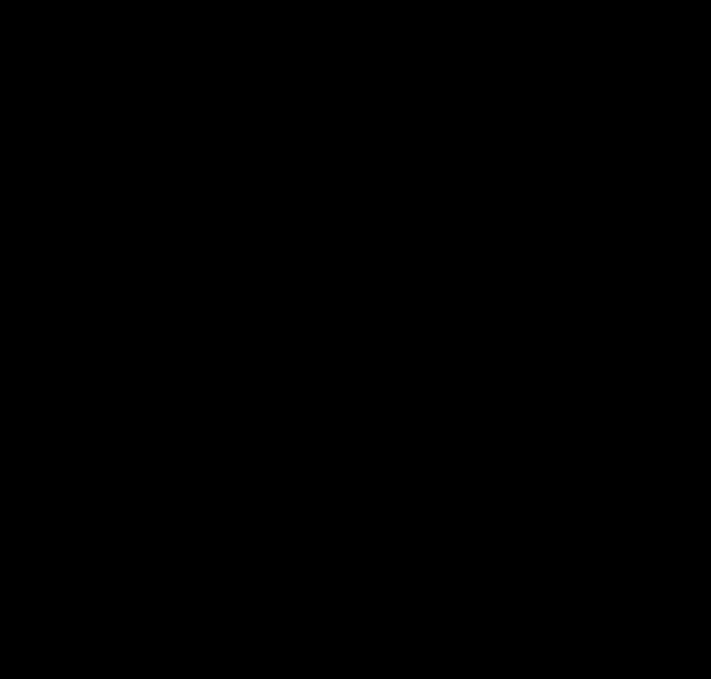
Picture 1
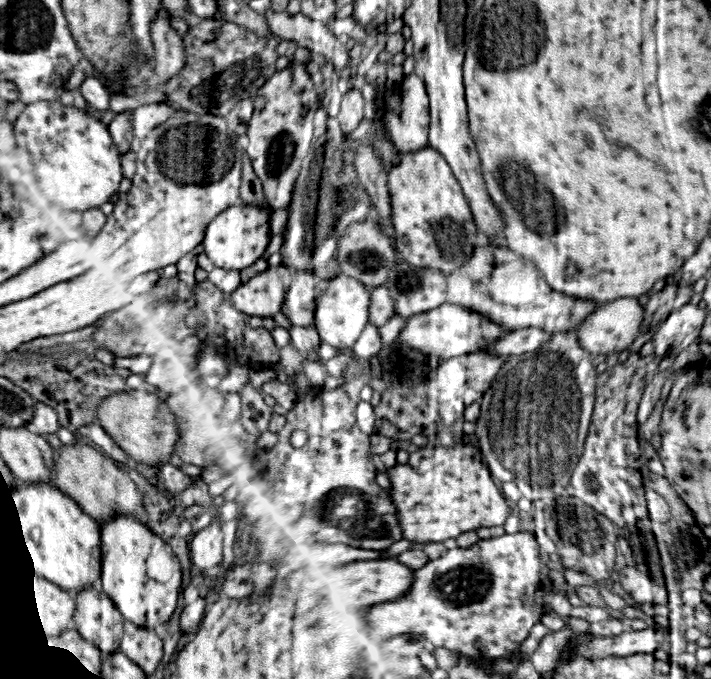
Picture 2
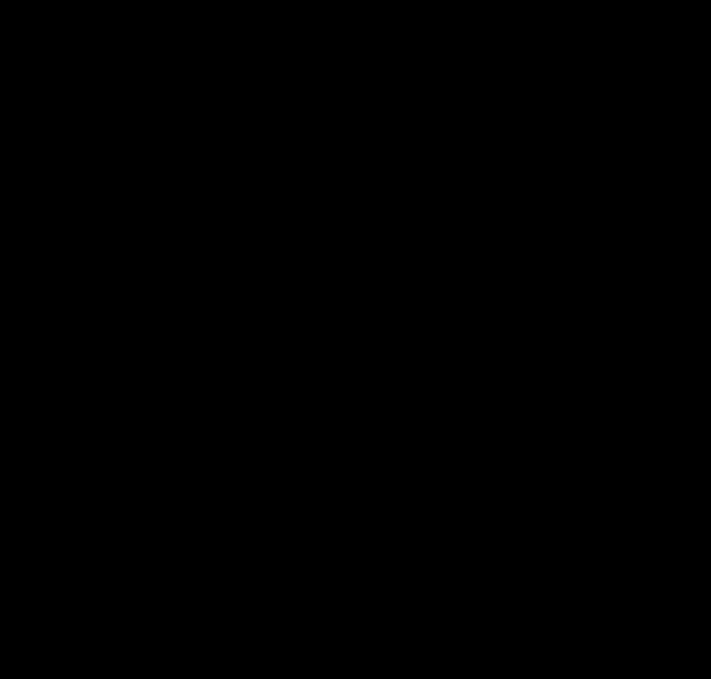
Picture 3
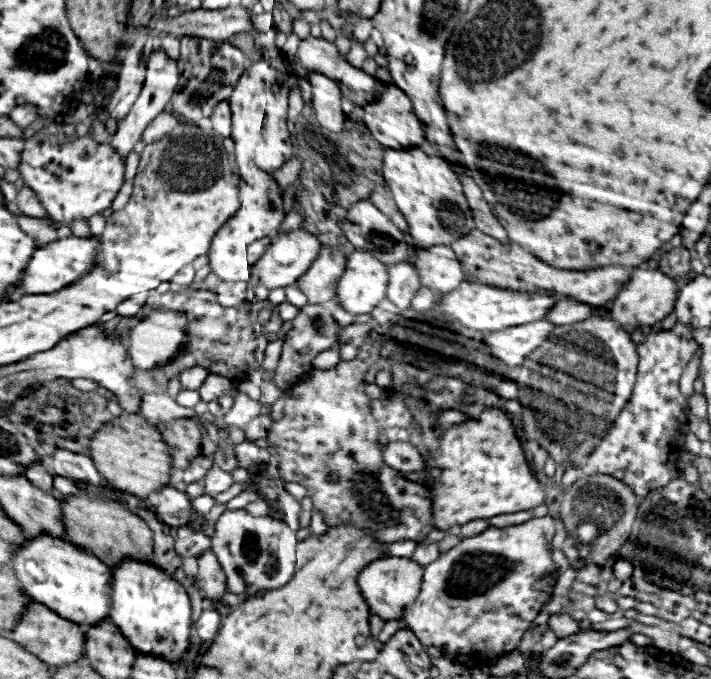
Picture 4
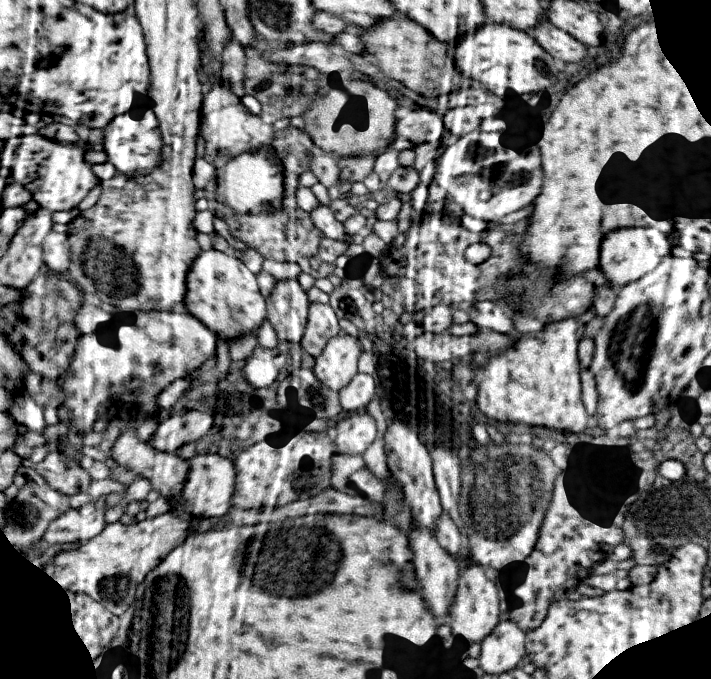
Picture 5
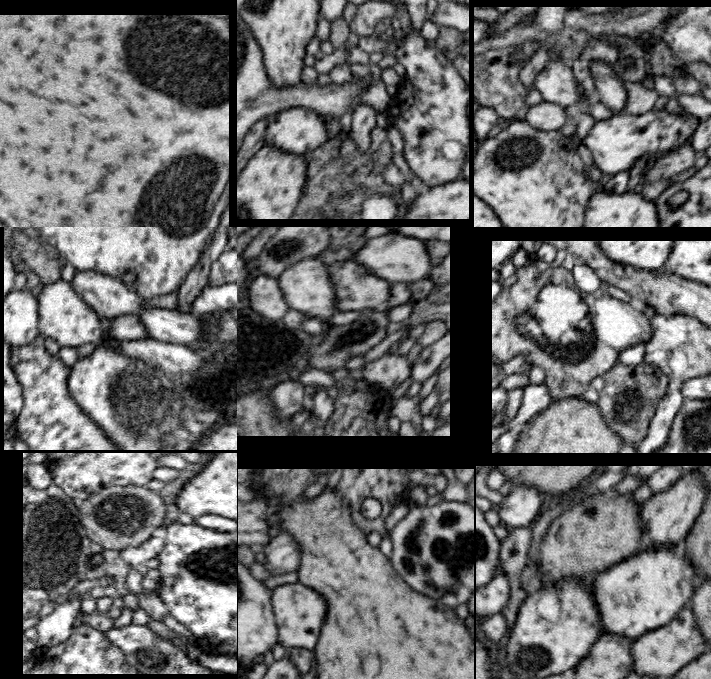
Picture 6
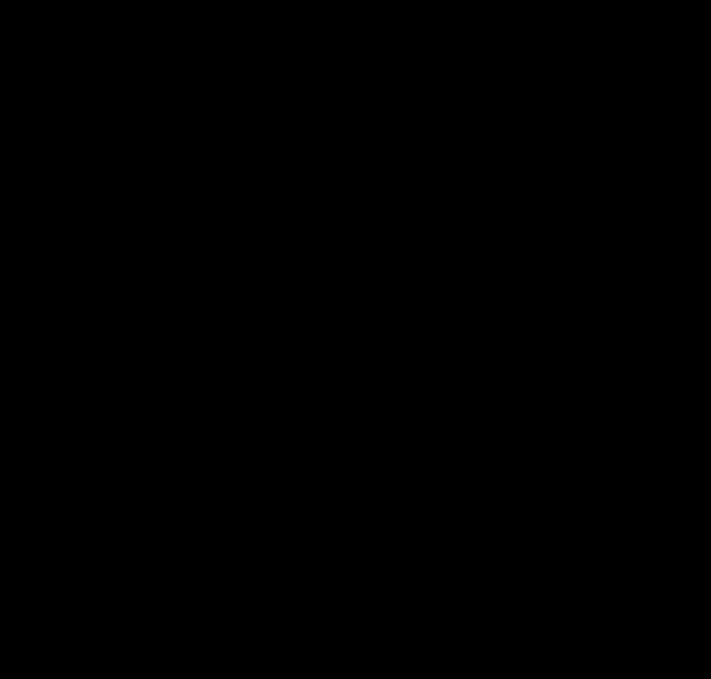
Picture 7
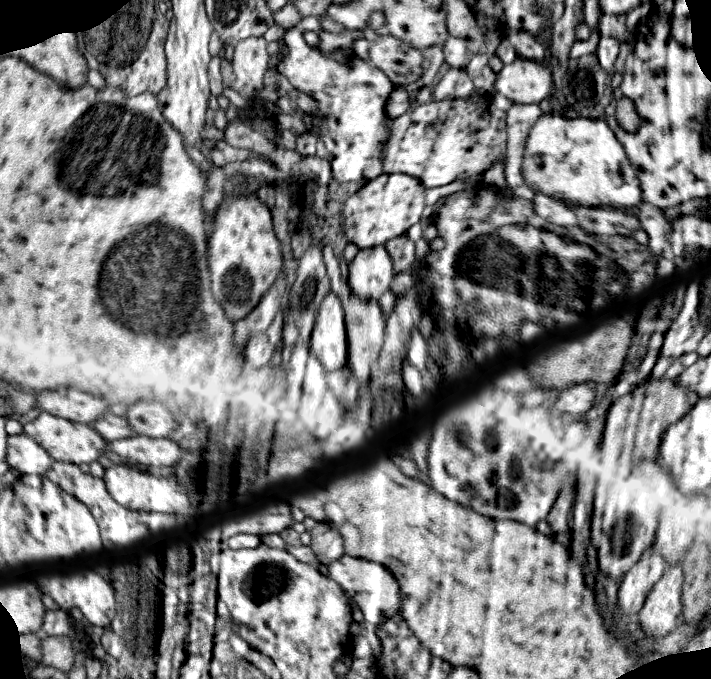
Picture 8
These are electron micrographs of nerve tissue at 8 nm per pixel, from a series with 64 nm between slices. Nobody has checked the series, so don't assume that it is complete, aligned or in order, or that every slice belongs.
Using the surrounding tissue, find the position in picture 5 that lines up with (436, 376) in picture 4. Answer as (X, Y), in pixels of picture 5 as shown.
(431, 371)

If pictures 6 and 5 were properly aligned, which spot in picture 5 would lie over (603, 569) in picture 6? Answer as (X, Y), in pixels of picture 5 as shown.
(445, 43)

